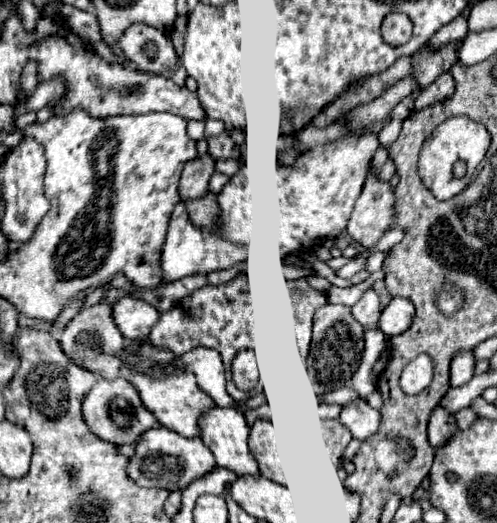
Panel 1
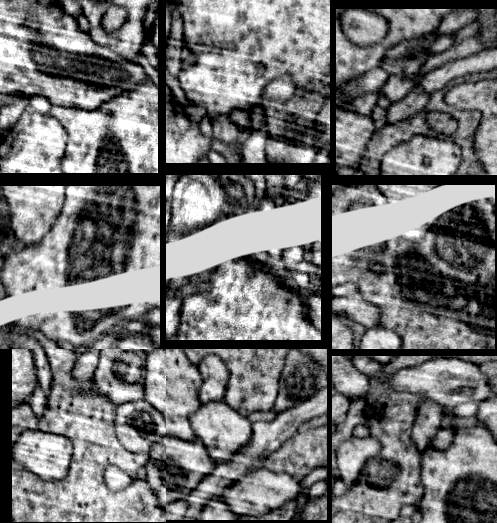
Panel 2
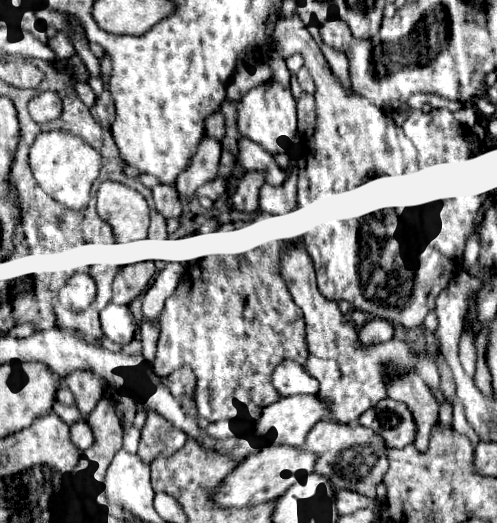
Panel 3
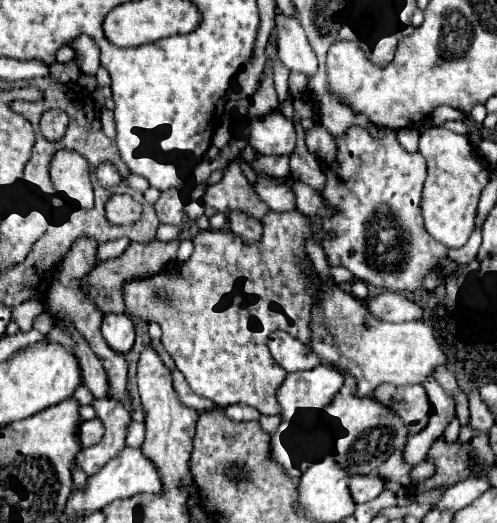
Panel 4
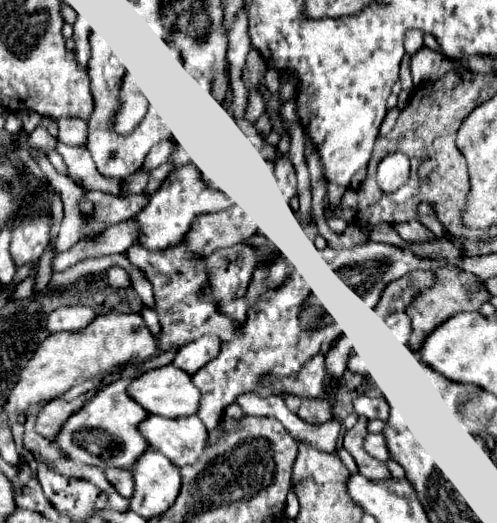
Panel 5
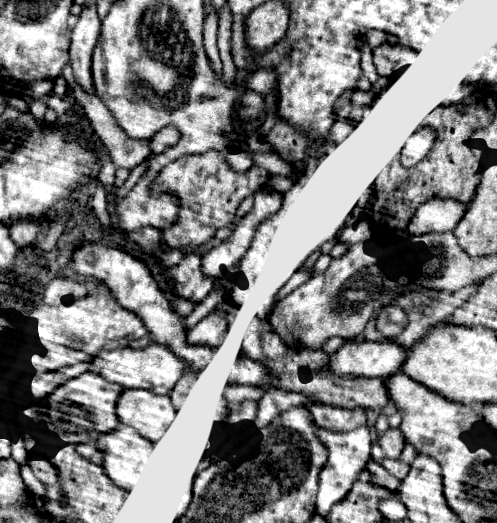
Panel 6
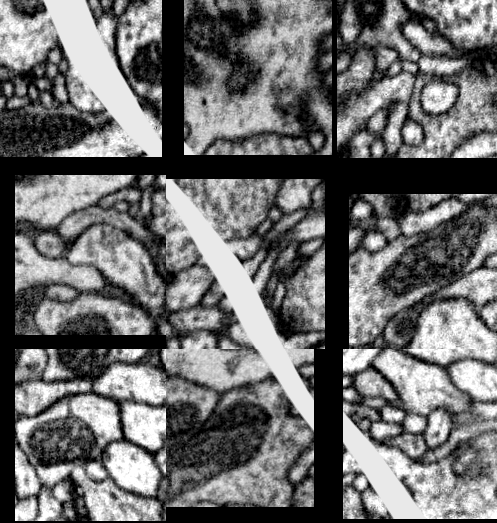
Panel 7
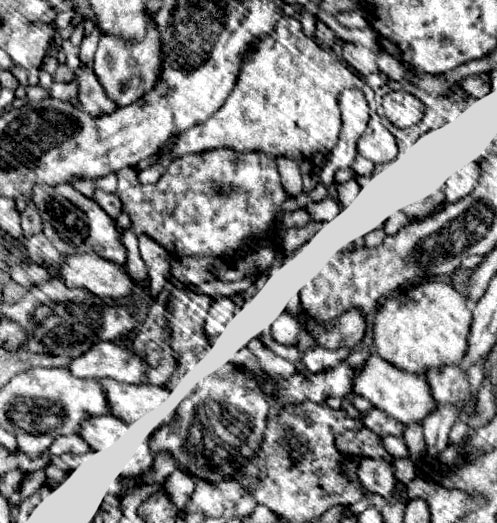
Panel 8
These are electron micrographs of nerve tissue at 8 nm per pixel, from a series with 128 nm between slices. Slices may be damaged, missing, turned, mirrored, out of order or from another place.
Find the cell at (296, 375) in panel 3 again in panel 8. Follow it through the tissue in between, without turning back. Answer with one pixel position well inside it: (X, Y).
(221, 319)

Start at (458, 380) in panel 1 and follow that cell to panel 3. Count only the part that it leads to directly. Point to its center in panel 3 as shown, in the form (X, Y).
(60, 352)

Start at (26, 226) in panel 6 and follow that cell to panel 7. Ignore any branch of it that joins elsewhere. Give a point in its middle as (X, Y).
(49, 244)

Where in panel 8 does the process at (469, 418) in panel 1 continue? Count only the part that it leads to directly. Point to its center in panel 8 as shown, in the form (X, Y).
(375, 474)

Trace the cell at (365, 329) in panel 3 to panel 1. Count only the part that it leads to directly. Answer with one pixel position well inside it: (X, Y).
(134, 316)

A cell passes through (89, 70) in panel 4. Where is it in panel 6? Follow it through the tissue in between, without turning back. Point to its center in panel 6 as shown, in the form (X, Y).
(375, 38)

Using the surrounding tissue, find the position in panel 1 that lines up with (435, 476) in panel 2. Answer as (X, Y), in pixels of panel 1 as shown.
(445, 456)

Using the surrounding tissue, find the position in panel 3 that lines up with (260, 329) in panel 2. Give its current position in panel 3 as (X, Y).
(219, 334)

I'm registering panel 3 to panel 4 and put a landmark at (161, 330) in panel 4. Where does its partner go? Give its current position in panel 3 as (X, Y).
(160, 336)

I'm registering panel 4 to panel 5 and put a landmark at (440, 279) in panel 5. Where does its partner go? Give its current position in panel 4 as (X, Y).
(67, 288)

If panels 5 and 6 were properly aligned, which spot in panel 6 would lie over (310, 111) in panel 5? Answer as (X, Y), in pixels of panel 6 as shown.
(276, 114)

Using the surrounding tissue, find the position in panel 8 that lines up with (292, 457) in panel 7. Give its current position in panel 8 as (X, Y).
(337, 484)

